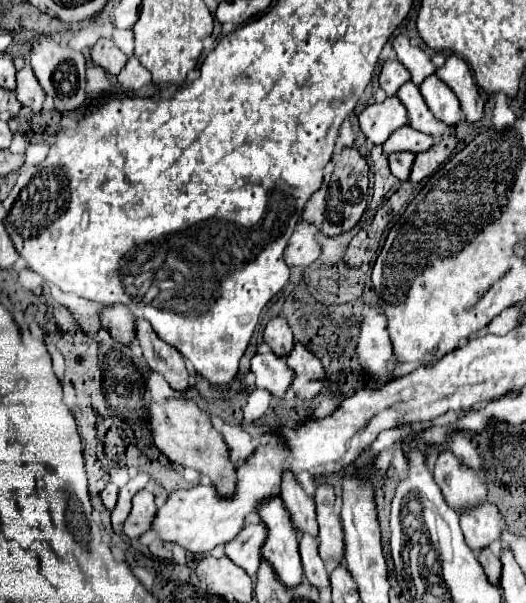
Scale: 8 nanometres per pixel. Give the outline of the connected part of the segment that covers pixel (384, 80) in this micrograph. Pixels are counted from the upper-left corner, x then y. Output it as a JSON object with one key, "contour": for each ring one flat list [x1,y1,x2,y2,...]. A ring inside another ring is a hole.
{"contour":[[385,62,379,76,379,84,387,92,387,96,393,96,409,78,411,74,401,62]]}

